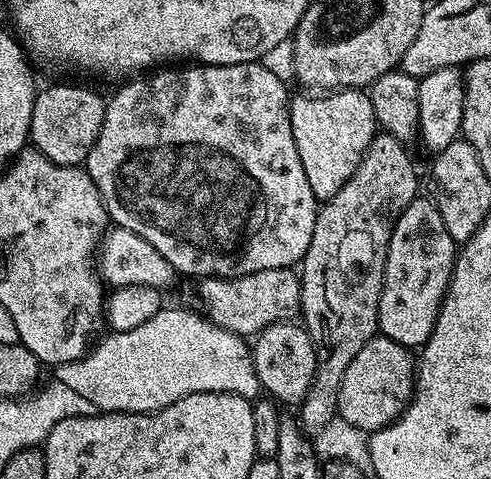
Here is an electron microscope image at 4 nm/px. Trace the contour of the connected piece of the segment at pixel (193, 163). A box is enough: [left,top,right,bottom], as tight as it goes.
[85,62,317,278]

